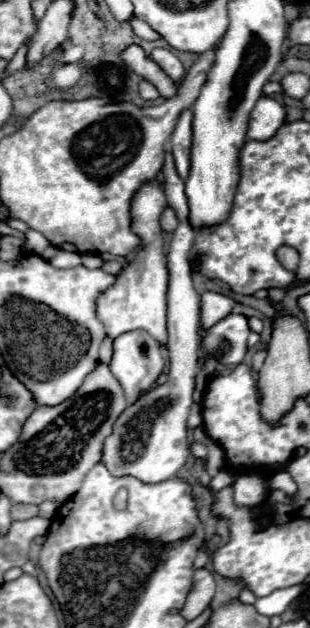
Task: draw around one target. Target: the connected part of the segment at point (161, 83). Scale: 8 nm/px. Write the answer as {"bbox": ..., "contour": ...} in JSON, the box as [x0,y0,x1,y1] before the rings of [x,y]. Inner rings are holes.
{"bbox":[123,46,179,98],"contour":[[[129,46],[125,52],[123,52],[123,60],[127,62],[127,66],[137,72],[139,76],[143,76],[145,80],[149,80],[163,98],[169,98],[169,96],[175,96],[177,94],[177,88],[179,84],[169,80],[169,76],[151,60],[145,56],[145,52],[139,48],[139,46]]]}

